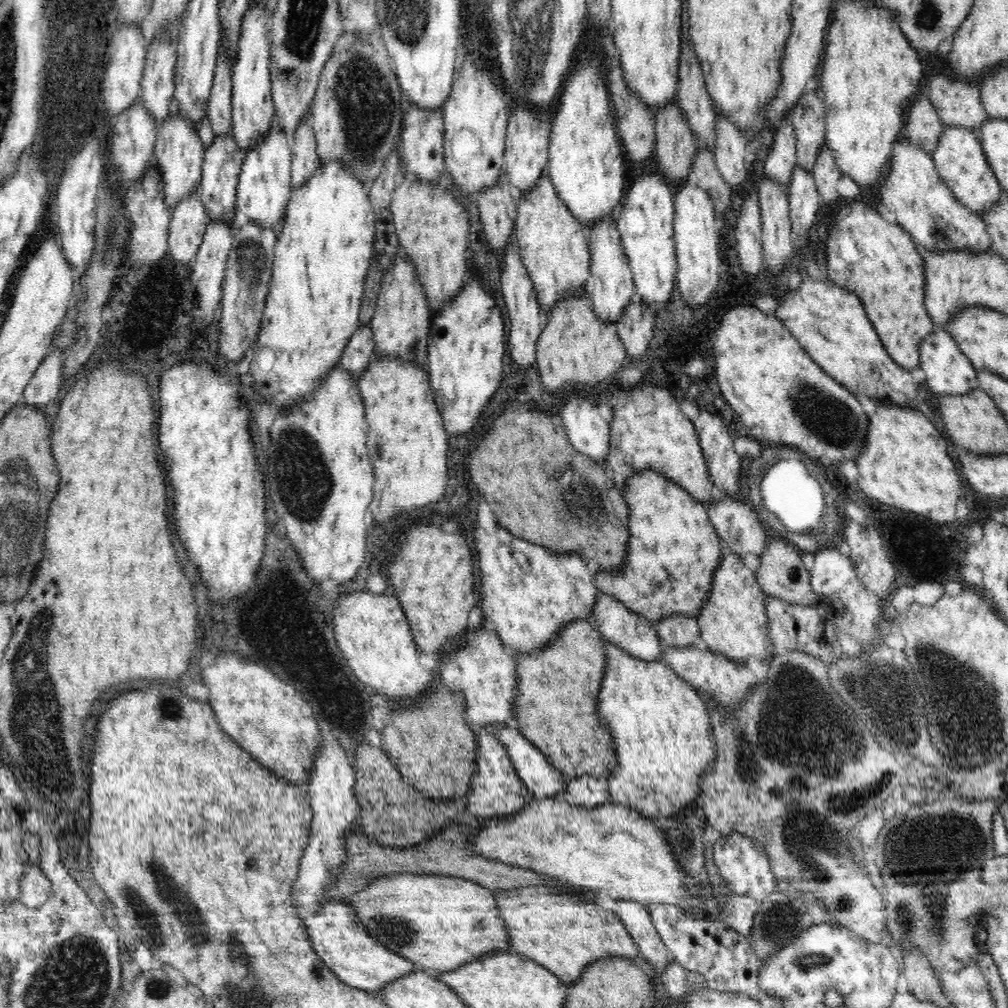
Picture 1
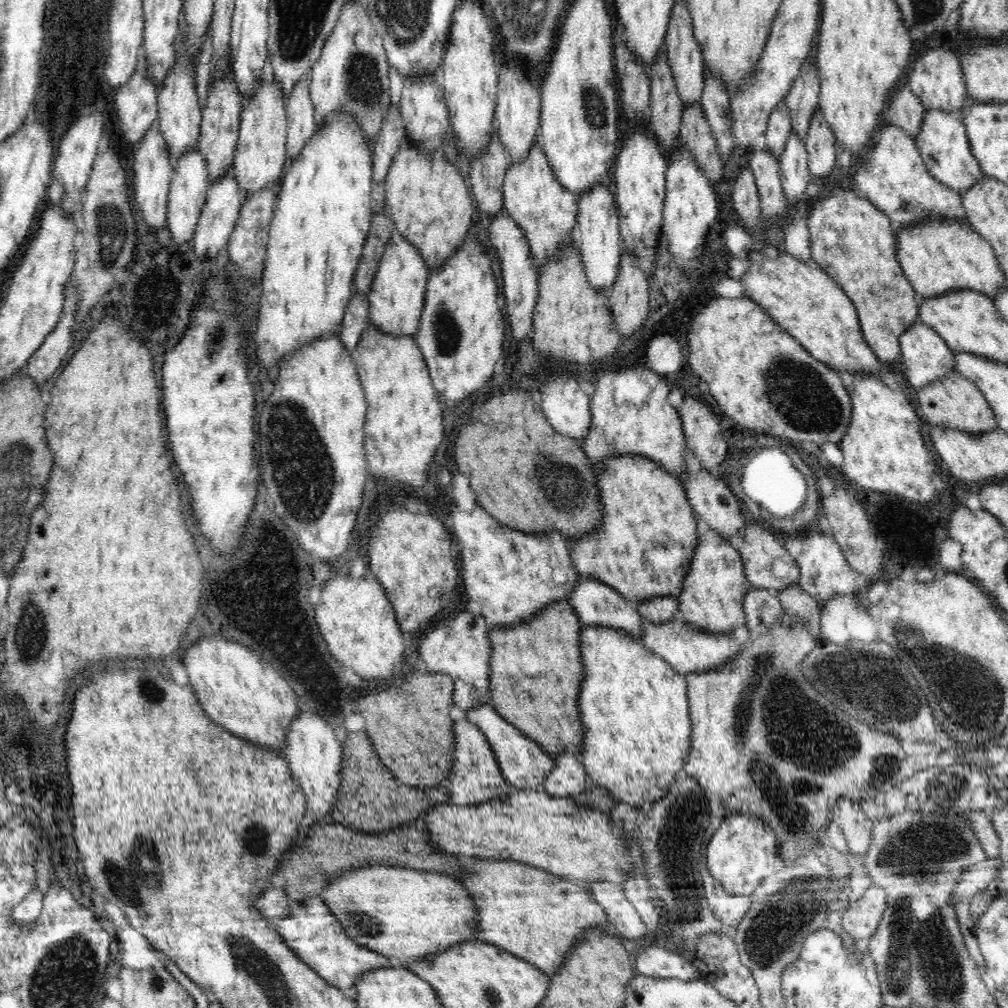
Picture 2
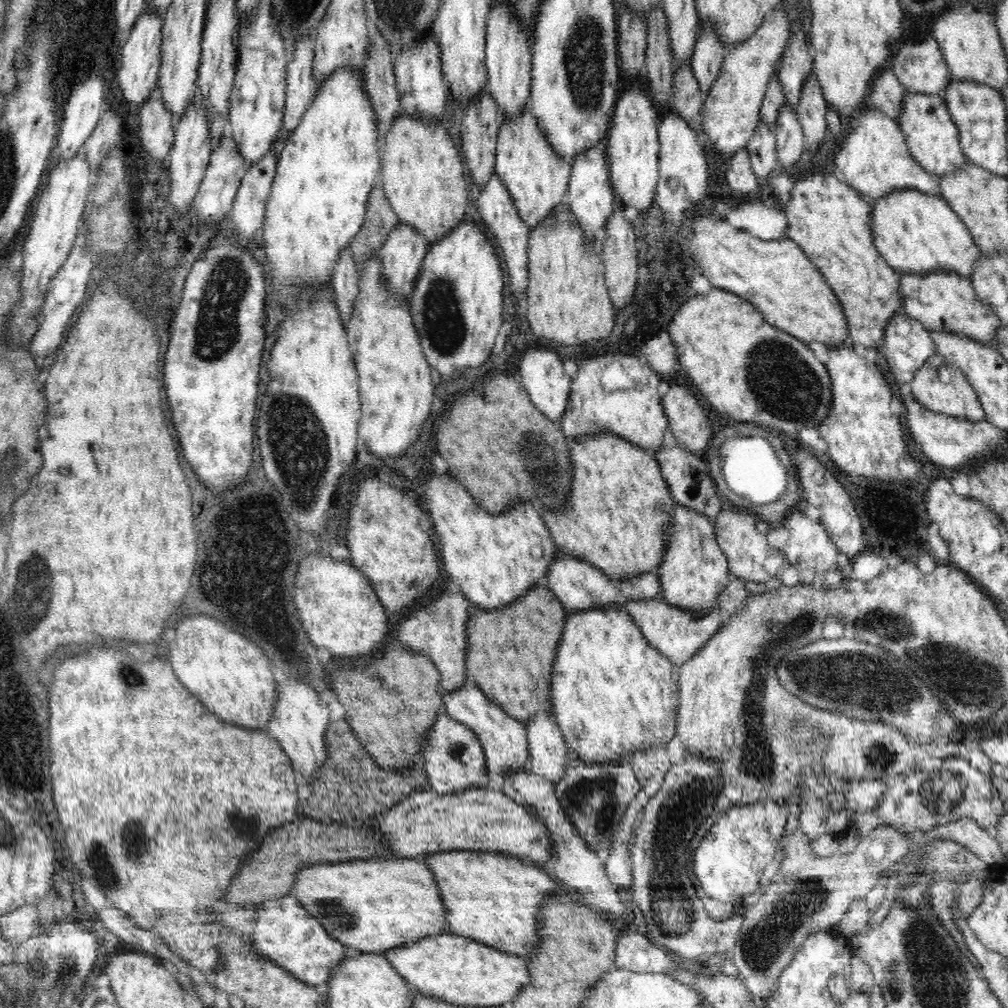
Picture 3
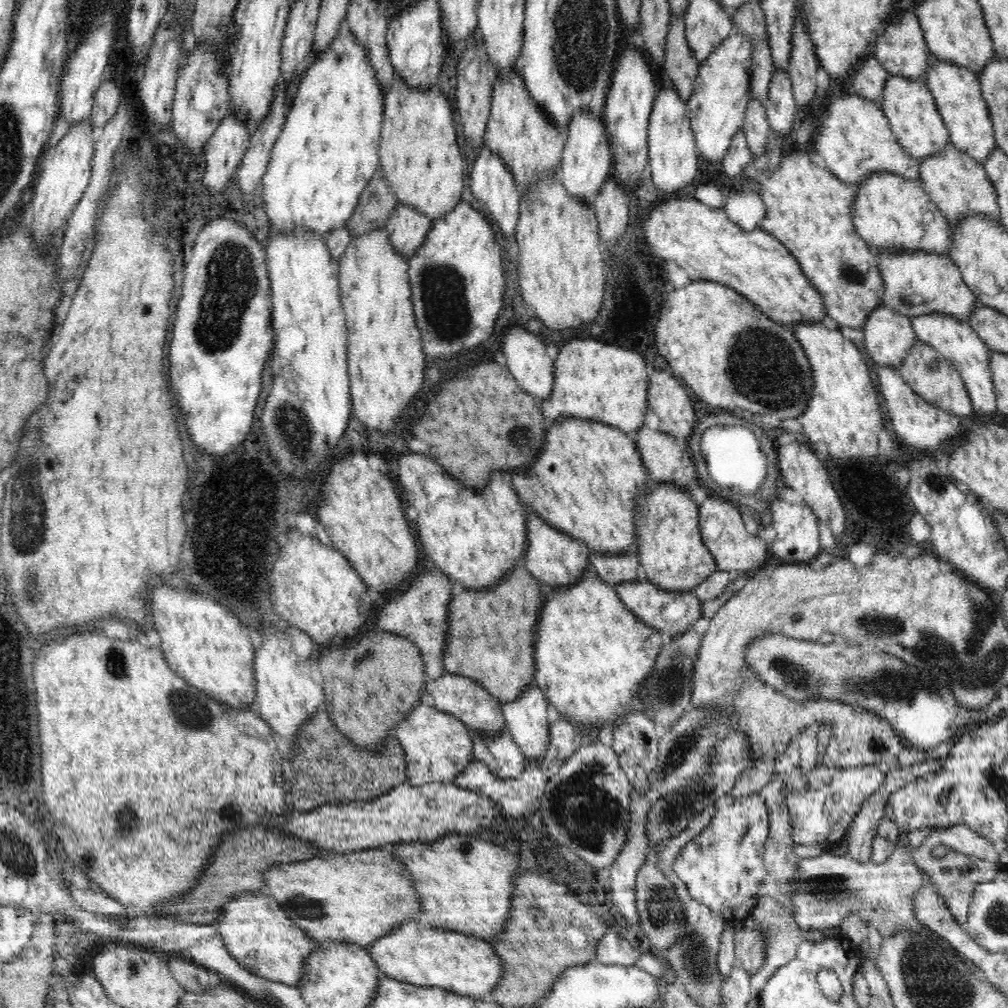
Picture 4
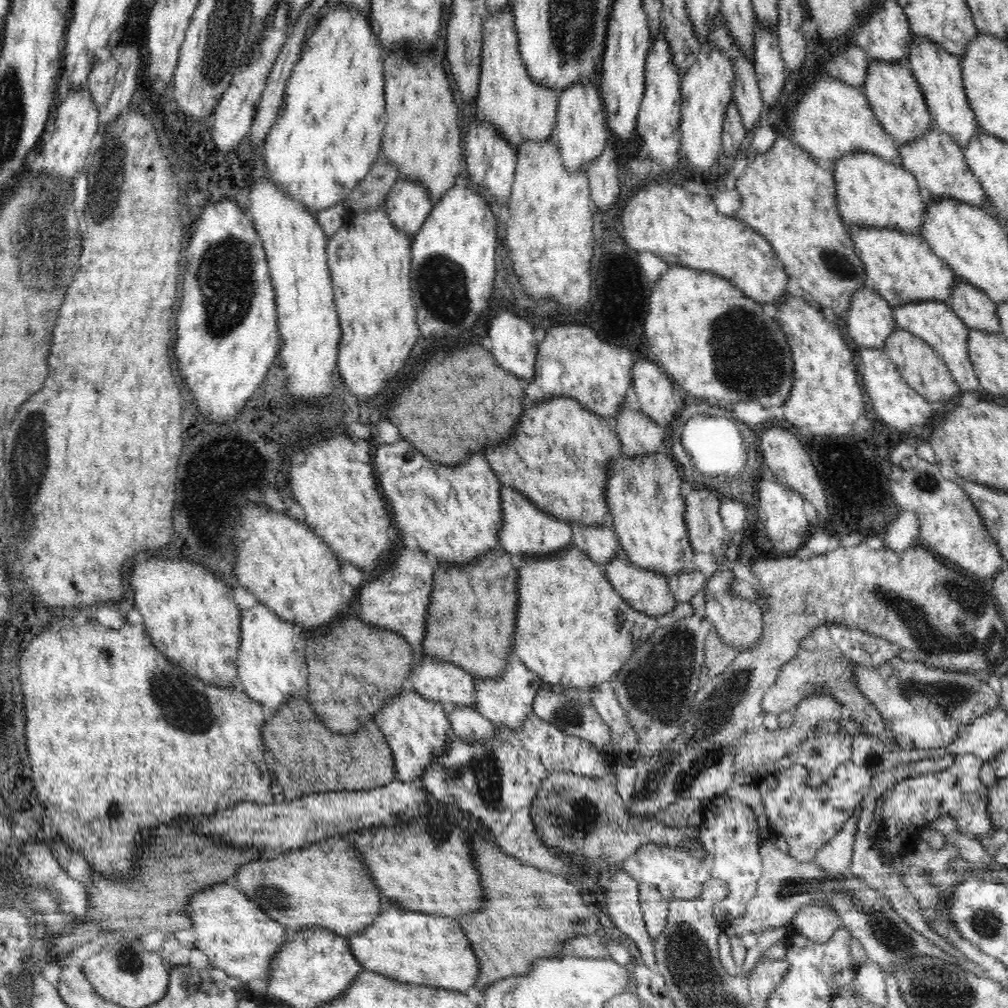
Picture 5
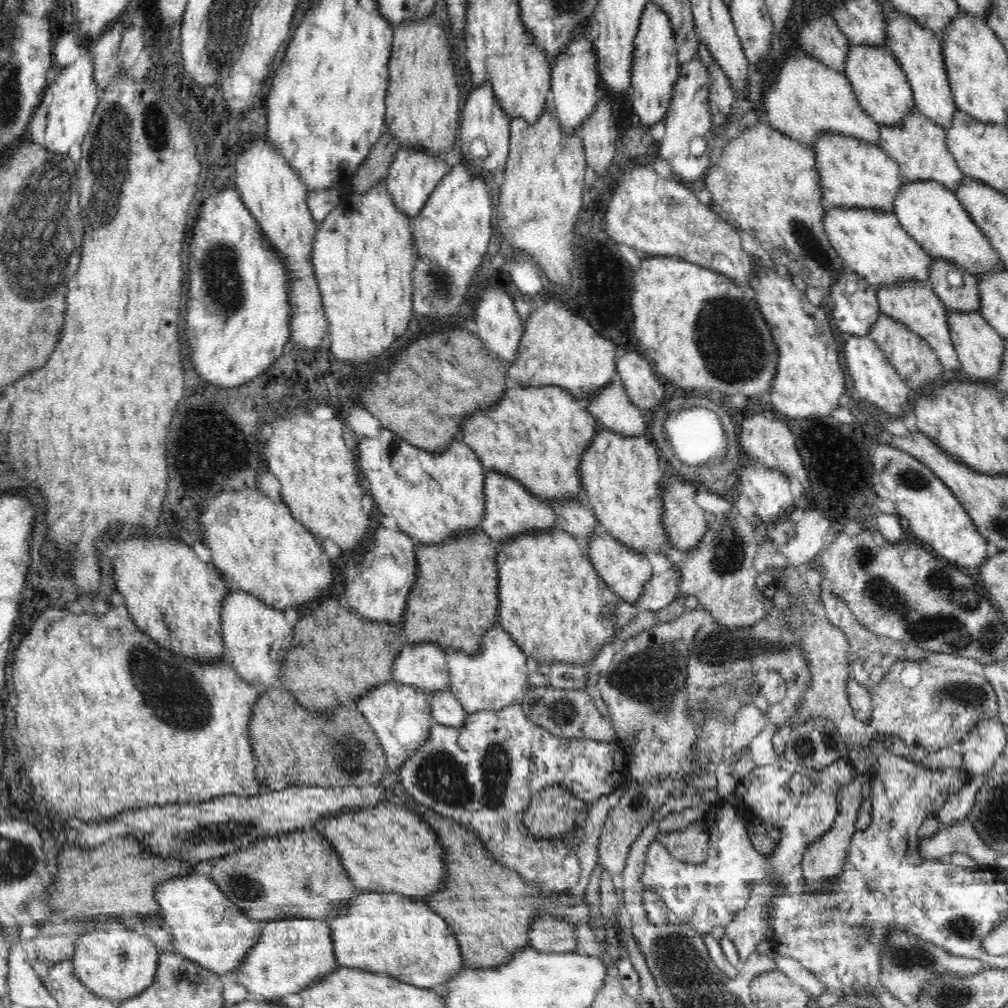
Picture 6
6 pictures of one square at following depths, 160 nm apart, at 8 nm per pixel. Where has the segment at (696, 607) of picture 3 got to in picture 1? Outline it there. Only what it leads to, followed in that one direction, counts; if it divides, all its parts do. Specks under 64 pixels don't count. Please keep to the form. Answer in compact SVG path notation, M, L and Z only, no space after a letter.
M724 550L712 577L711 591L696 618L702 640L712 651L722 653L728 659L743 663L748 656L755 656L768 664L777 649L772 636L767 634L765 596L755 572L748 569L736 553Z

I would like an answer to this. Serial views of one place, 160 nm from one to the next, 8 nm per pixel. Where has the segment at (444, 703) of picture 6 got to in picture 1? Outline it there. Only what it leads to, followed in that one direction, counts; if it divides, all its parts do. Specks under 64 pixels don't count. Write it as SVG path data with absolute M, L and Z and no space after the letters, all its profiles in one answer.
M619 900L611 910L621 918L623 925L639 948L640 956L649 960L649 964L653 965L657 974L661 975L667 967L667 956L670 952L654 928L647 908L639 902Z

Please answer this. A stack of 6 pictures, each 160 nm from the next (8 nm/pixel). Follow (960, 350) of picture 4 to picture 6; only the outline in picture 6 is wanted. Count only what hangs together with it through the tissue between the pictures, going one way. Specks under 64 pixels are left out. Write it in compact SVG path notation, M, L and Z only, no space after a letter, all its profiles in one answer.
M898 281L890 286L878 288L878 303L882 313L905 324L913 333L923 338L937 354L949 376L962 377L962 366L953 345L947 323L948 309L938 299L929 284L924 281Z

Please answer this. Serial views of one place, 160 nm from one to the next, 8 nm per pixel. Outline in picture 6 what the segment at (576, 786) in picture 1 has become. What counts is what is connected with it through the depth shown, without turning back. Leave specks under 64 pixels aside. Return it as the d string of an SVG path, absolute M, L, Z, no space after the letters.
M498 622L494 623L479 644L479 653L467 655L462 651L445 651L449 691L458 699L466 713L482 710L504 710L504 706L521 704L531 686L528 680L528 658L510 633Z

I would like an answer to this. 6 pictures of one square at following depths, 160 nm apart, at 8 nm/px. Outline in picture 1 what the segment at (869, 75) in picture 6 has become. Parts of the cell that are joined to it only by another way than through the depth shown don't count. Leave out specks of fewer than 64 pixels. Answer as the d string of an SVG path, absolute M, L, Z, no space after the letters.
M944 125L937 148L930 154L942 180L954 193L958 202L976 214L983 216L1004 194L994 171L988 164L977 133L970 129Z

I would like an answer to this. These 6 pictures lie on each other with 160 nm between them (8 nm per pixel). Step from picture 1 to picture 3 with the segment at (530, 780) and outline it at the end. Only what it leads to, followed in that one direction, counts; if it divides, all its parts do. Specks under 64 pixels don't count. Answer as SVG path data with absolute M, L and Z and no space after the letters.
M466 681L459 689L452 692L443 691L440 699L444 702L448 717L472 729L482 744L489 778L489 783L482 788L502 792L504 776L529 771L528 737L525 726L491 702L478 685Z

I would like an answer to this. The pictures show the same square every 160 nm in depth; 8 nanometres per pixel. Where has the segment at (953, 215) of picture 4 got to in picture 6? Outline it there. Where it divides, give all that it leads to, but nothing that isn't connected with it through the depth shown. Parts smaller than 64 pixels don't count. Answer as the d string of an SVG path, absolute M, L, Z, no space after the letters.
M915 106L910 109L900 125L880 123L879 131L880 140L877 146L898 164L904 182L936 181L951 191L959 187L959 182L965 174L947 147L945 129L924 116Z

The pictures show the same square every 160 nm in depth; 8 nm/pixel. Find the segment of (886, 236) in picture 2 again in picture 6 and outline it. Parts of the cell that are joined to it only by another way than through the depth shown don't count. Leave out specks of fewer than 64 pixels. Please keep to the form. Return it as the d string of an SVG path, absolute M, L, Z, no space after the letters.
M758 122L745 128L742 135L728 140L717 164L707 168L704 186L711 196L710 206L720 206L720 217L745 230L758 243L774 244L774 240L780 240L780 258L773 259L776 266L786 273L799 274L806 285L822 290L828 298L835 276L848 268L830 245L824 231L823 216L826 208L821 202L815 152L809 145L782 134L769 123Z

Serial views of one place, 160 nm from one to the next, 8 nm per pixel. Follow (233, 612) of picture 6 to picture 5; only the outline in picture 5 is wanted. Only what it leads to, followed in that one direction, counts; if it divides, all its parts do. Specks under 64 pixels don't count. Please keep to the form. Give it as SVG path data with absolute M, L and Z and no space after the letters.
M258 603L241 611L241 641L236 666L241 687L254 702L276 712L291 696L304 698L308 692L305 663L306 632L293 635L294 623L280 619L266 605Z

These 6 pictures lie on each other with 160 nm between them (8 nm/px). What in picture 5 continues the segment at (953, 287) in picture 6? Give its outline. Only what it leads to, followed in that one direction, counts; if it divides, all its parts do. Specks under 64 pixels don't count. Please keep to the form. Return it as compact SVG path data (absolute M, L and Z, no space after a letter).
M956 277L955 282L958 286L954 286L952 292L952 301L948 303L949 307L965 322L968 329L978 329L988 333L1001 333L1000 321L996 312L996 303L976 286L969 284L960 277Z

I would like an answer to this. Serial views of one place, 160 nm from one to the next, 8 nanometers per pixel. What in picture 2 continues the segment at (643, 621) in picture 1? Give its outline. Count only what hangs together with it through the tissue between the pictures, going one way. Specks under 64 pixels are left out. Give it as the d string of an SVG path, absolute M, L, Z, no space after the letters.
M578 575L576 586L569 592L568 600L579 616L582 625L612 627L641 640L641 614L636 606L624 599L622 594L602 581Z

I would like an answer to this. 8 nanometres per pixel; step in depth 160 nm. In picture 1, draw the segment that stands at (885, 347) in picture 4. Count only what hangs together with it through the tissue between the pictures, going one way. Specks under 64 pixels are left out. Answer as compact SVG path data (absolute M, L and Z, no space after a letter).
M934 323L933 329L919 346L920 369L926 374L923 383L929 393L963 395L978 387L977 370L972 362L959 349L956 341L940 325Z

